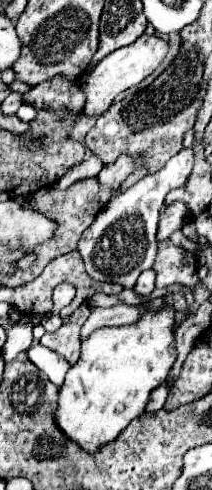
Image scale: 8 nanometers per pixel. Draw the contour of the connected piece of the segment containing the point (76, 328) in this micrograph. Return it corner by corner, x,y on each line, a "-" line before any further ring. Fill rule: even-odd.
78,307
72,313
72,319
70,319
68,325
62,325
54,333
44,333
40,343
46,345
48,349
54,349
70,365
74,365
78,361
78,351
80,351
80,339
78,339
80,337
80,327
88,319
88,315
90,315
90,307

